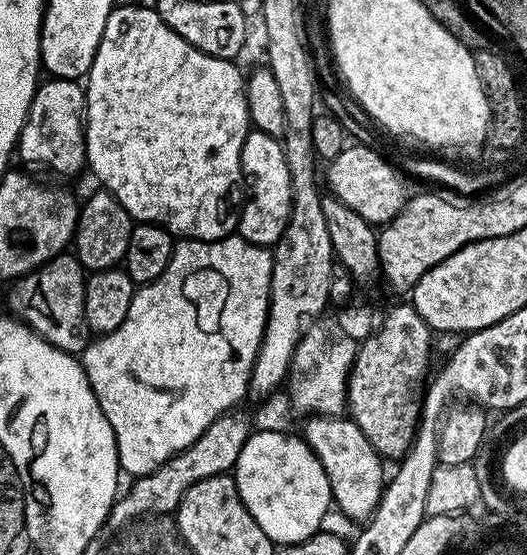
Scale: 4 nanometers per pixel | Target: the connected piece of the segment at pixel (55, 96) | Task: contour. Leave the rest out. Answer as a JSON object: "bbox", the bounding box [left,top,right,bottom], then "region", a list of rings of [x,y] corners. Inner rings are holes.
{"bbox":[17,77,87,177],"region":[[[64,77],[44,80],[36,88],[23,129],[19,133],[17,157],[31,165],[44,165],[67,177],[84,172],[87,163],[86,112],[87,95],[78,80],[70,81]]]}

